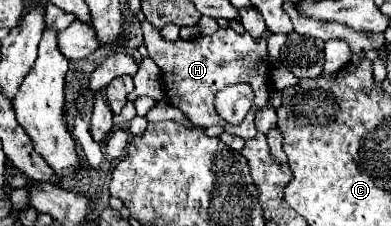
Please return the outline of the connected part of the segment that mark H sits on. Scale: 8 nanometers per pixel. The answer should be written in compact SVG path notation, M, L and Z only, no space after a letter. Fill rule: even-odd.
M148 21L142 23L142 29L144 29L144 43L148 49L148 55L162 71L162 81L164 81L164 89L170 105L178 107L194 125L200 125L200 127L222 125L224 131L242 135L244 139L250 139L258 133L254 127L254 115L258 109L270 103L270 91L272 91L272 81L270 81L272 61L270 61L268 43L266 43L270 37L270 31L264 31L260 39L254 39L250 33L236 33L232 27L228 27L228 29L218 29L214 35L176 39L168 43L160 37L160 31L154 29ZM234 83L250 83L256 95L254 107L250 109L250 113L244 117L240 125L230 125L228 121L224 121L214 107L216 93Z

